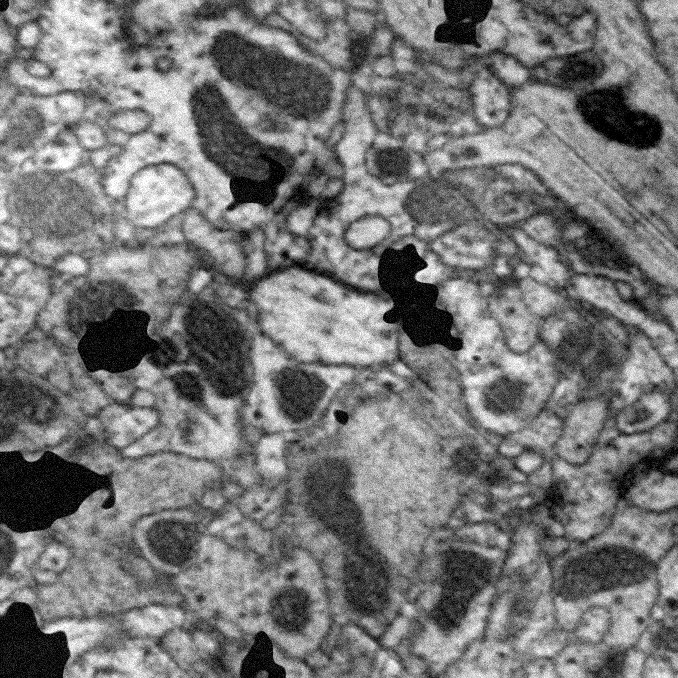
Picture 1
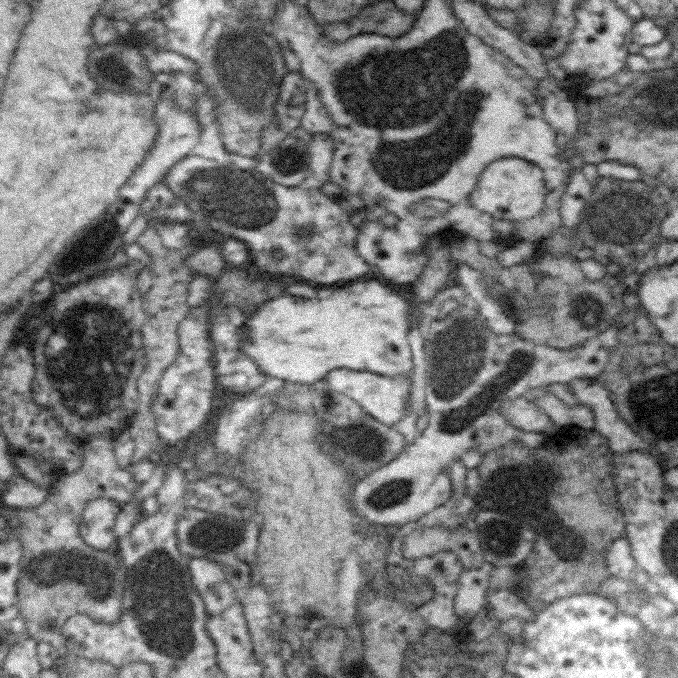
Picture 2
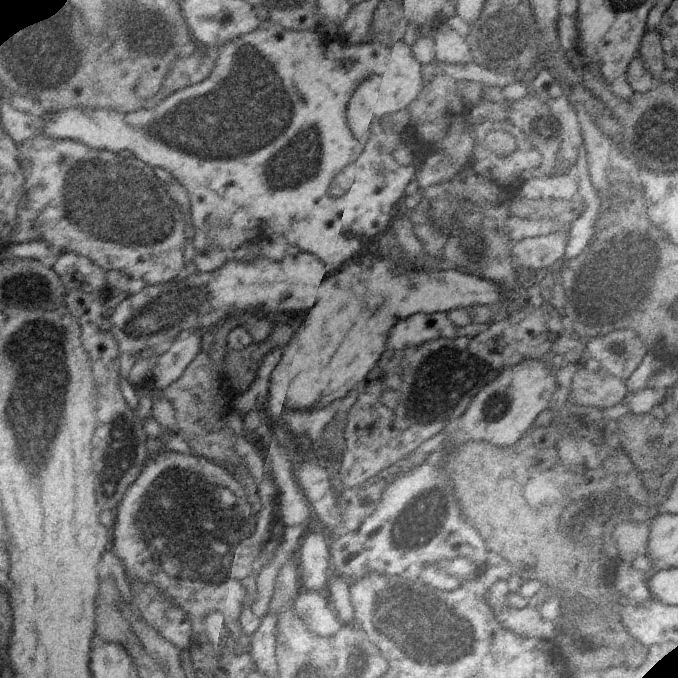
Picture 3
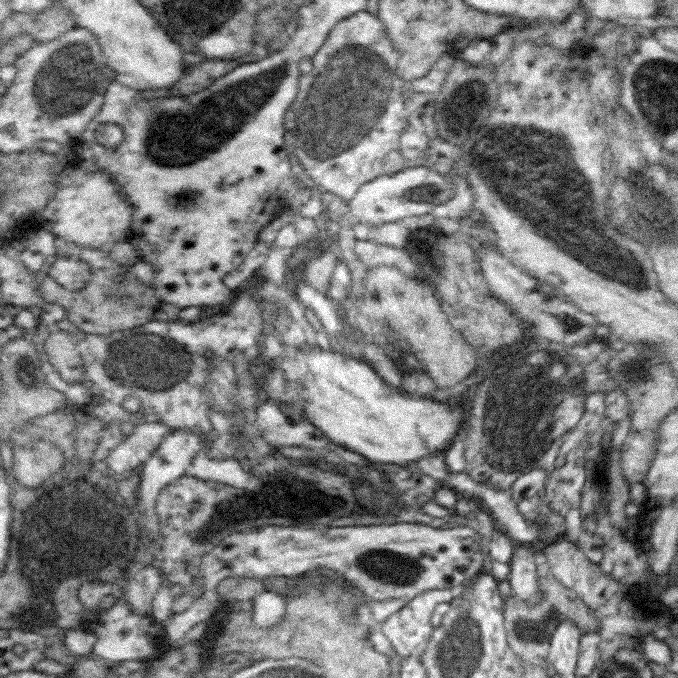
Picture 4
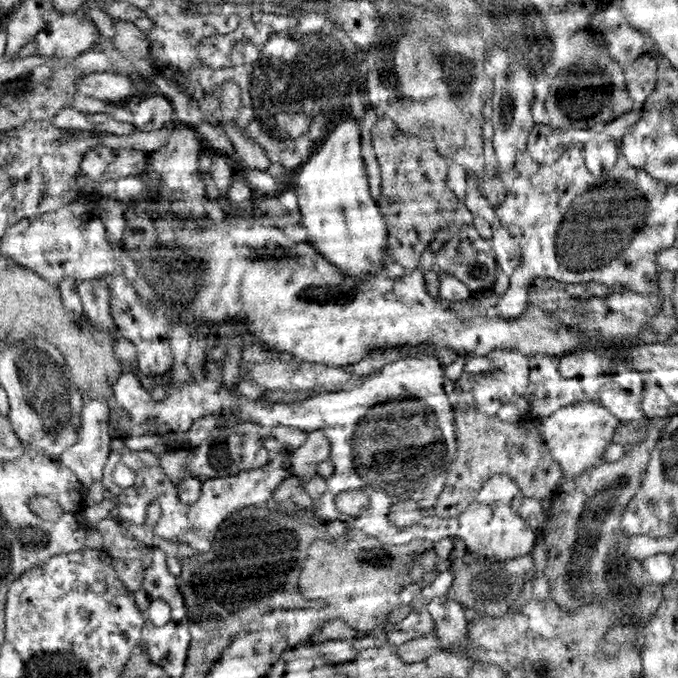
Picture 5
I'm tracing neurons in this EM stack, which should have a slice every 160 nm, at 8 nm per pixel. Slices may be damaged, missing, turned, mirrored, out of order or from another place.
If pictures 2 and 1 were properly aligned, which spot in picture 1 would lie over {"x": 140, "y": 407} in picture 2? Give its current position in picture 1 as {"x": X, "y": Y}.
{"x": 537, "y": 407}

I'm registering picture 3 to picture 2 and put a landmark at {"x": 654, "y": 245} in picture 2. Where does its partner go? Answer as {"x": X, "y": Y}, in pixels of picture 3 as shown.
{"x": 541, "y": 27}

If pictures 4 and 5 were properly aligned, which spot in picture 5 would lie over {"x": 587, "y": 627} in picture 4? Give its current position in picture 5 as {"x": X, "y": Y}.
{"x": 64, "y": 10}

